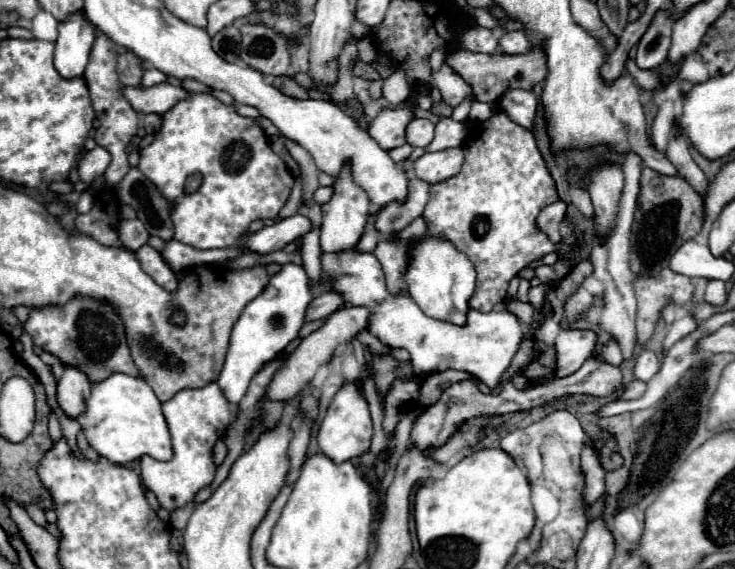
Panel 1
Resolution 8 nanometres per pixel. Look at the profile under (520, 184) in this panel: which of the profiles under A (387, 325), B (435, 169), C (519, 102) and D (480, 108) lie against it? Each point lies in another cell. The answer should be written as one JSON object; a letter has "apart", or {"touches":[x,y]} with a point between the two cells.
{"A":{"touches":[482,310]},"B":{"touches":[456,173]},"C":{"touches":[513,120]},"D":{"touches":[487,118]}}

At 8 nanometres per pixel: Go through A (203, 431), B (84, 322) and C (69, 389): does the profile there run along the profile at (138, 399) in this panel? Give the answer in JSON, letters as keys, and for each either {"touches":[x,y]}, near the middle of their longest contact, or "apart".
{"A":{"touches":[170,438]},"B":{"touches":[117,372]},"C":{"touches":[87,401]}}

